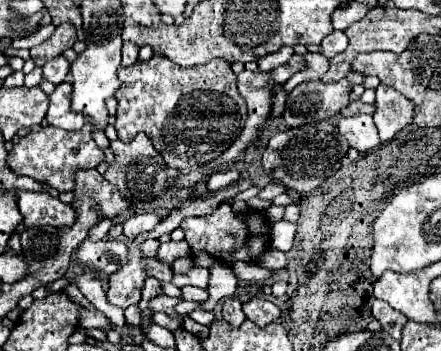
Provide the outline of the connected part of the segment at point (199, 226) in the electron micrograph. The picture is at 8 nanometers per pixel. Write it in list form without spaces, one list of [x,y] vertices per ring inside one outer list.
[[[221,204],[211,216],[185,218],[181,222],[181,228],[185,232],[185,240],[189,242],[193,254],[207,252],[215,260],[225,262],[229,266],[233,266],[235,262],[259,262],[263,252],[271,246],[271,240],[269,240],[271,224],[267,216],[251,208],[237,214],[231,210],[231,204]]]

